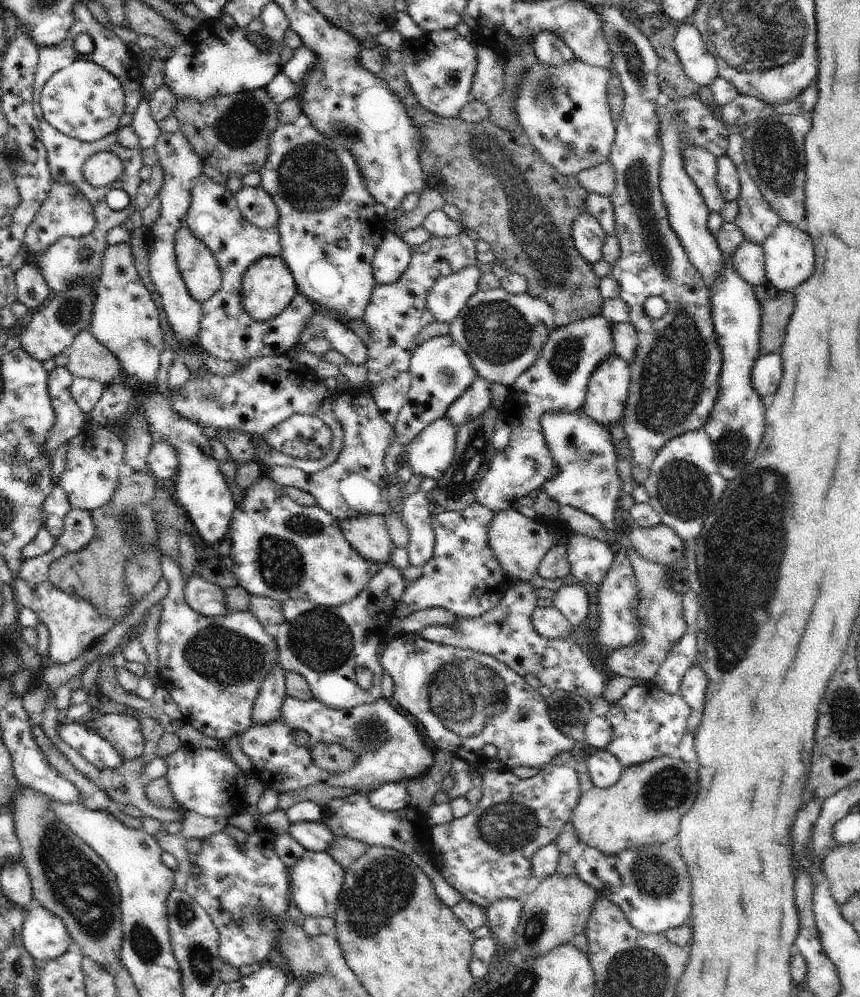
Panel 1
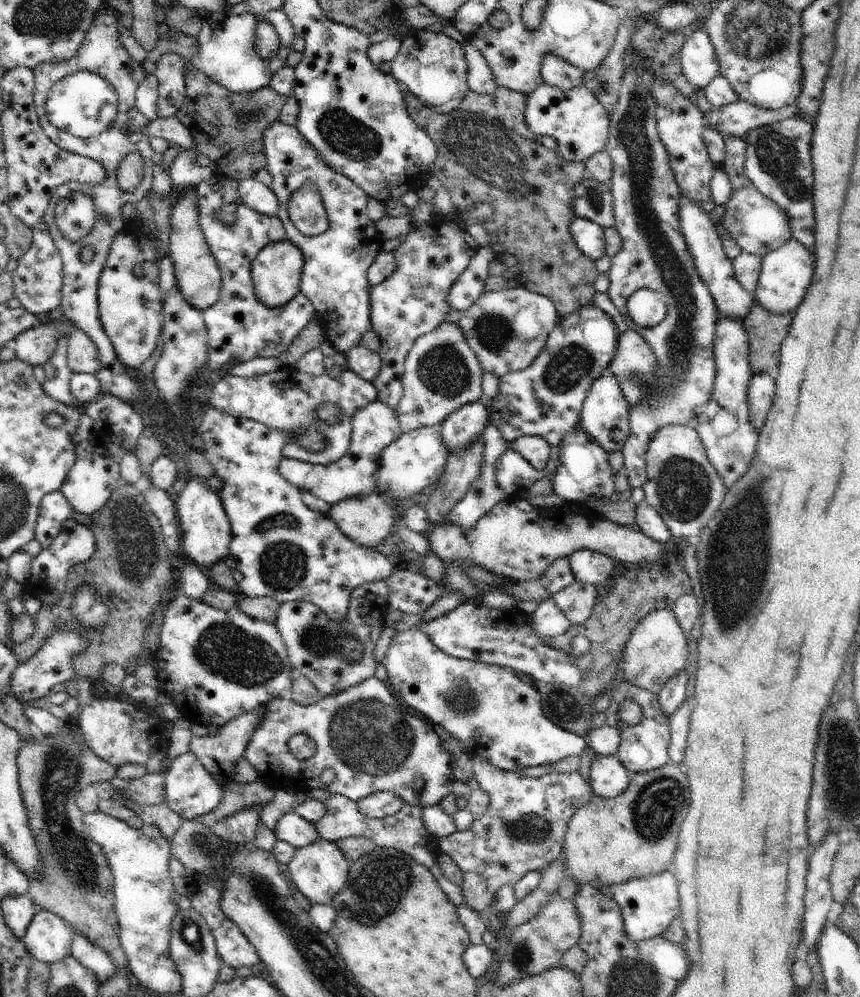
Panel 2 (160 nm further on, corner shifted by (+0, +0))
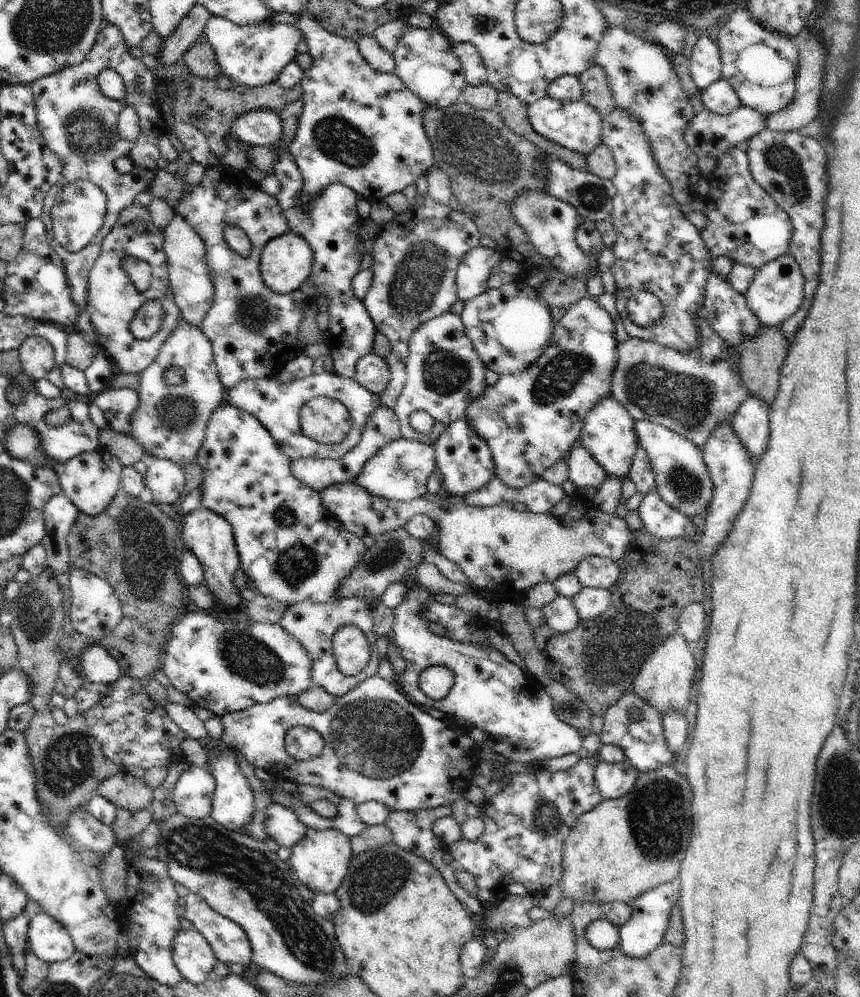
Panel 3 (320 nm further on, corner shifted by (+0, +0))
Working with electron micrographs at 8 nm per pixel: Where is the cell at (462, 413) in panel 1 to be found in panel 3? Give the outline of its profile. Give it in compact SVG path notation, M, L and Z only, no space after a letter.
M466 416L452 422L437 438L433 447L441 484L444 484L450 496L462 499L466 495L487 487L488 483L497 476L490 447L482 437L474 432Z

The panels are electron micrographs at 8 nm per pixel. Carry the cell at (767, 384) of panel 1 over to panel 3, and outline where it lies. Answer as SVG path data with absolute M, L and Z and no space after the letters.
M749 396L732 417L731 427L754 464L768 446L768 405Z

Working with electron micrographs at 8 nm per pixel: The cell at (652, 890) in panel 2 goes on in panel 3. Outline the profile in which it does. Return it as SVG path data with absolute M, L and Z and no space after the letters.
M676 882L664 884L654 890L648 891L646 894L639 896L632 903L631 917L628 922L619 927L619 947L620 950L629 957L635 959L643 959L647 957L655 948L664 942L665 932L668 928L668 920L670 920L670 910L672 906L678 902L680 898L680 888L676 886Z

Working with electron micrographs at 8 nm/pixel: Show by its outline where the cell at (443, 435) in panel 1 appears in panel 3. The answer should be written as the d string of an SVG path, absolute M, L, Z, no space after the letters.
M400 438L387 442L378 452L368 459L362 472L353 481L366 492L377 497L384 497L393 502L412 502L428 496L426 484L433 472L437 472L435 450L432 445Z

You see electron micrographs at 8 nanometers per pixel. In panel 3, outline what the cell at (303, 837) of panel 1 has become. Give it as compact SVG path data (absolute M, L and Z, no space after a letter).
M274 803L265 812L265 831L280 847L292 848L306 832L307 827L299 821L294 811Z

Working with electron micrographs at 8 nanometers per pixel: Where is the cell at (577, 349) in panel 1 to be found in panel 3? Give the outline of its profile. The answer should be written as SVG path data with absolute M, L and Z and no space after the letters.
M592 296L573 304L554 325L552 338L538 360L522 372L500 375L494 385L467 406L469 425L482 437L492 451L495 473L509 489L520 490L542 479L543 472L554 466L558 459L566 458L578 444L588 413L604 399L612 397L612 375L618 362L619 342L615 337L612 317Z

